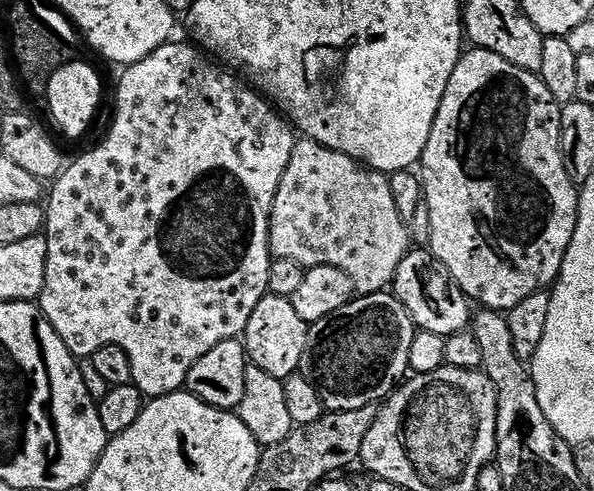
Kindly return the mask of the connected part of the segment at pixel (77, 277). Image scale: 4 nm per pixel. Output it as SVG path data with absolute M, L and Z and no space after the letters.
M174 45L161 46L146 59L127 65L121 71L118 107L114 110L114 123L106 139L95 150L88 151L75 166L67 165L53 183L55 186L48 196L54 200L54 210L45 207L45 229L54 233L52 242L56 247L56 257L46 267L45 288L38 299L42 314L49 318L77 359L91 359L95 352L106 345L121 346L130 357L132 384L150 400L183 389L192 364L196 364L204 352L216 348L216 344L229 338L238 338L249 325L254 310L263 305L262 297L266 290L268 294L272 286L270 212L296 145L295 127L261 93L258 95L236 75L221 70L212 59L197 54L192 47Z

